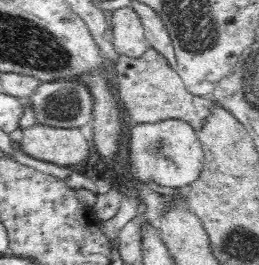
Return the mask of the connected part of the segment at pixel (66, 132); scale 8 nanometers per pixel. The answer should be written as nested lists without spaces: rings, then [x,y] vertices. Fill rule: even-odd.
[[[36,122],[29,128],[22,128],[22,140],[16,145],[17,148],[36,160],[49,162],[58,166],[71,166],[84,163],[92,147],[88,145],[86,137],[80,128],[56,128]]]

